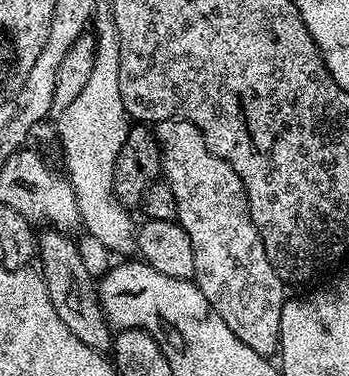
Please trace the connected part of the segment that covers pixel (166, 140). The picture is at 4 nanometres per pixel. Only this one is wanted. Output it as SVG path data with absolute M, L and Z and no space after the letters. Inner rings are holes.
M160 121L153 129L155 139L159 143L161 154L161 173L167 185L173 187L173 196L177 199L177 220L179 226L189 235L189 243L193 243L193 263L195 276L193 278L205 299L225 319L229 331L241 339L253 351L262 357L270 358L271 352L280 348L279 324L285 294L285 282L279 272L269 263L265 255L265 247L261 243L261 235L251 218L247 192L233 167L225 163L217 155L207 149L201 131L188 121Z

